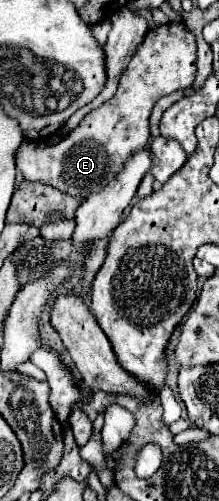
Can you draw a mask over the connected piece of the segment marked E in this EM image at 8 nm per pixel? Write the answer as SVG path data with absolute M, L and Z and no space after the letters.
M184 23L154 27L120 77L118 91L100 109L90 111L80 125L58 145L38 145L26 139L16 153L16 167L32 183L56 187L72 197L102 191L124 167L128 157L142 151L150 139L148 119L154 103L178 89L186 89L196 77L196 39Z

